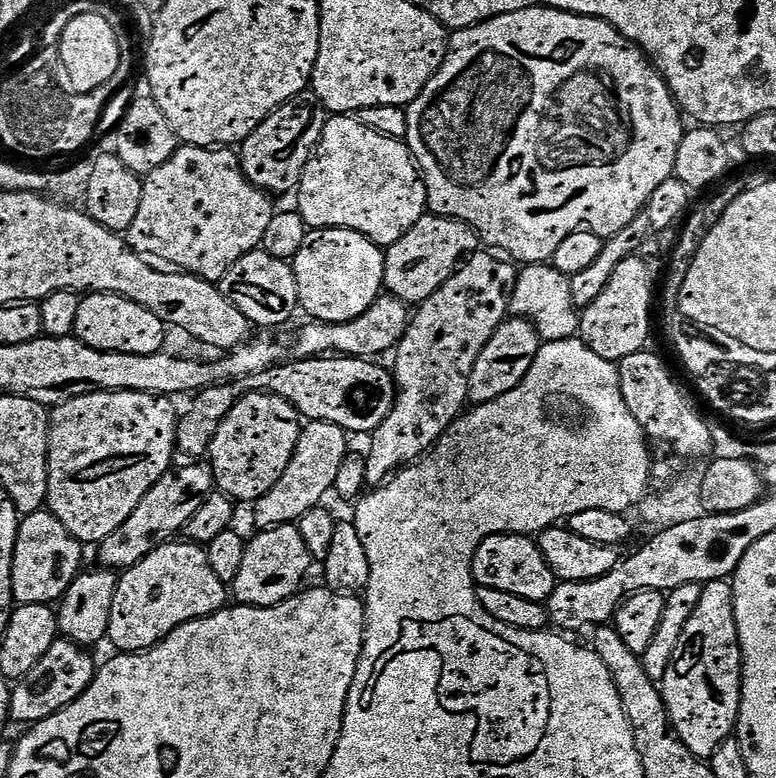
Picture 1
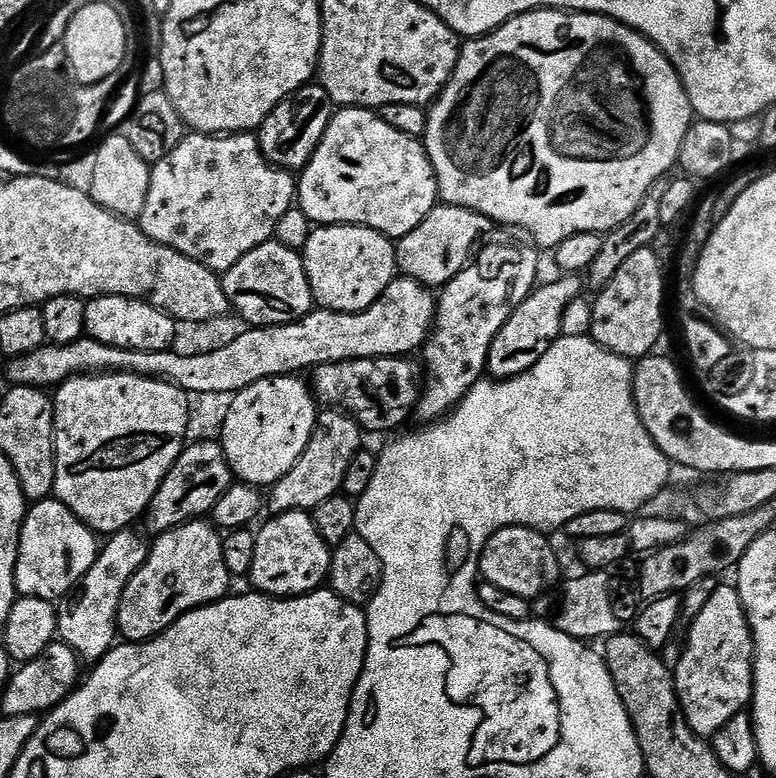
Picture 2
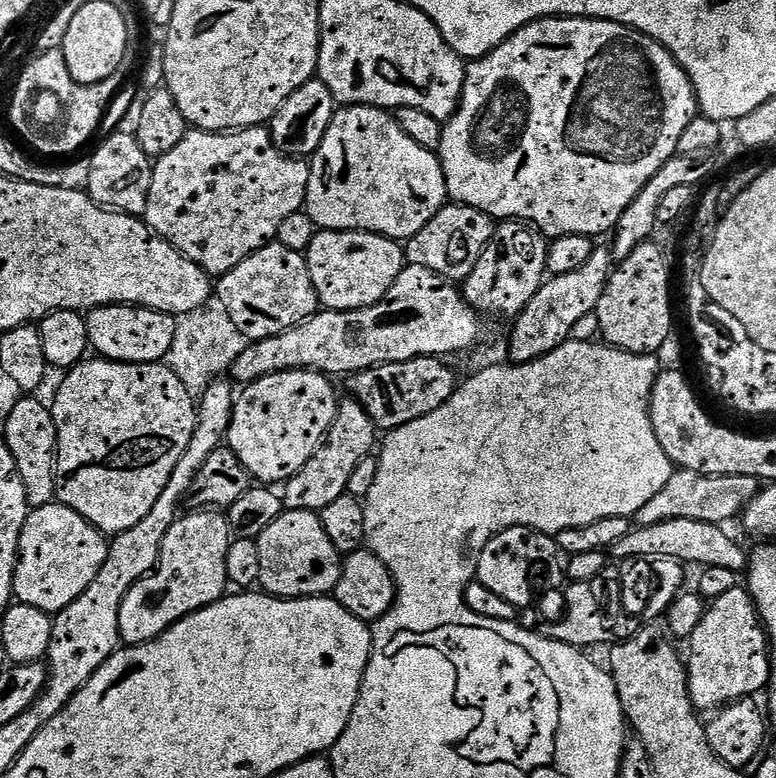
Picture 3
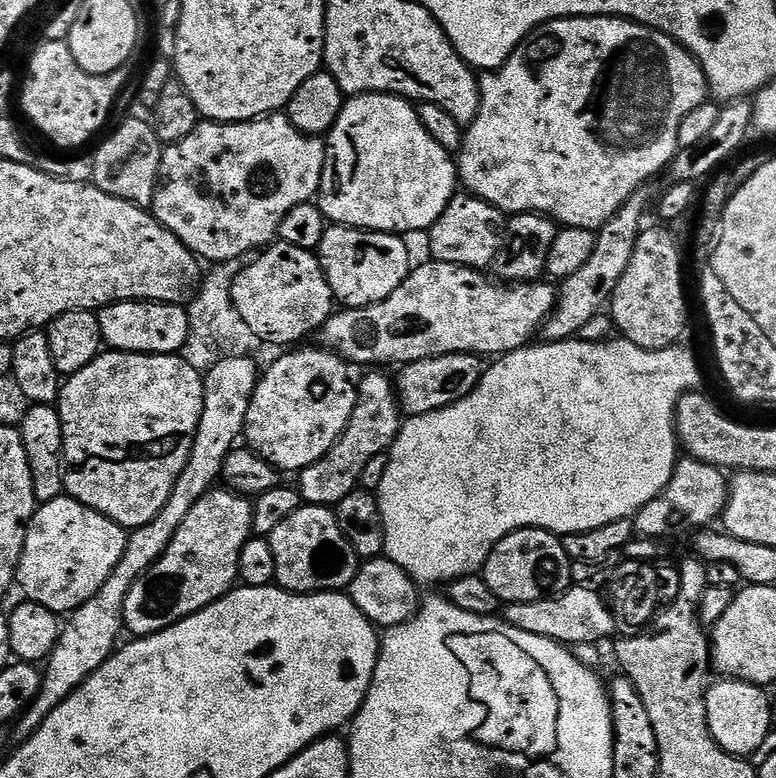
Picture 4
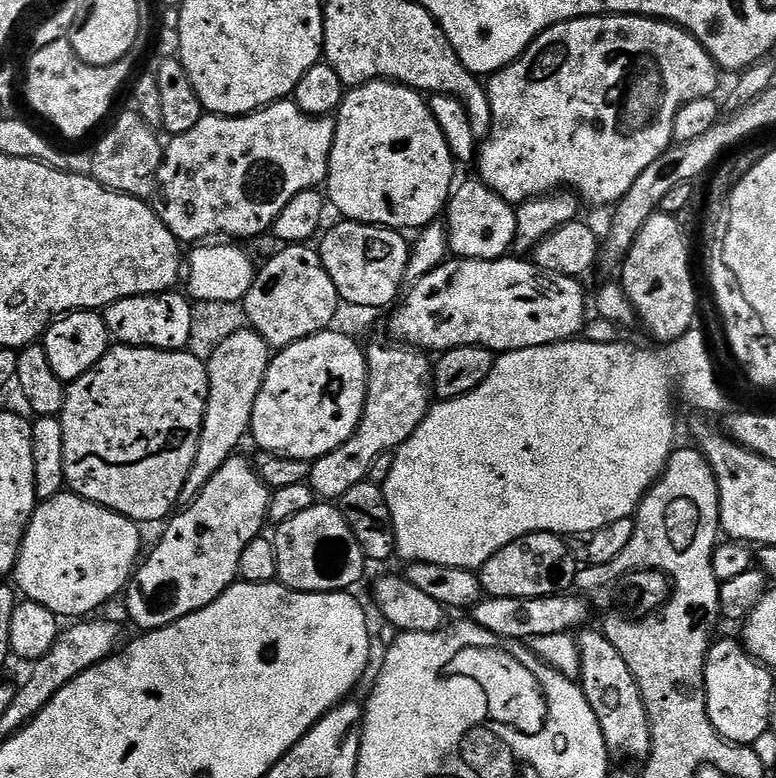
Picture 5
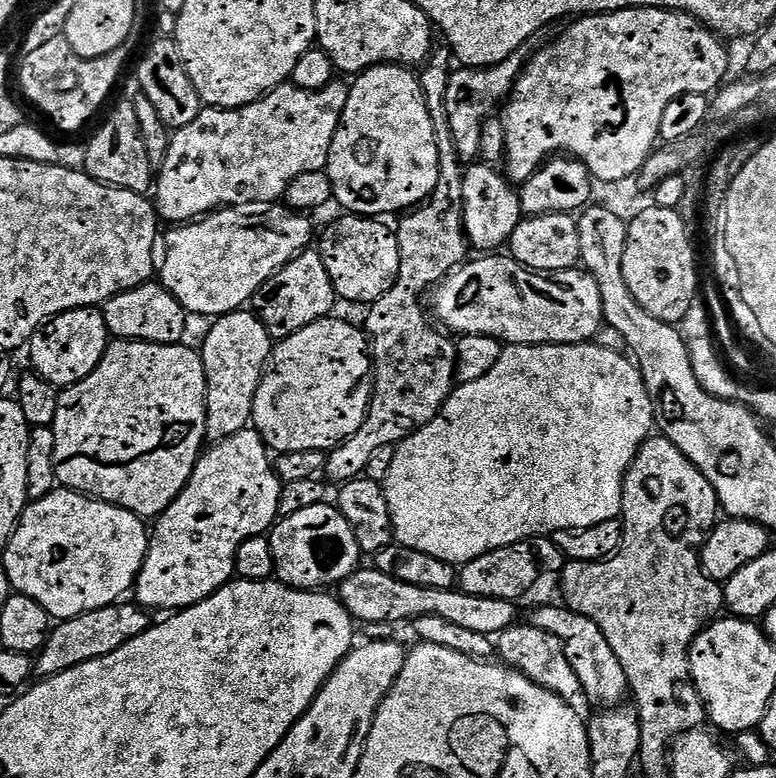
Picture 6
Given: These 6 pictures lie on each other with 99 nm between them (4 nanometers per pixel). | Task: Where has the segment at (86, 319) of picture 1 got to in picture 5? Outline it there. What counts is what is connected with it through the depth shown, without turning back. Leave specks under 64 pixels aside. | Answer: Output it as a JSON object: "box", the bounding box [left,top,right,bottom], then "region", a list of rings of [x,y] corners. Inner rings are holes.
{"box":[102,290,193,352],"region":[[[173,290],[155,296],[122,298],[103,309],[102,315],[108,327],[109,337],[117,345],[178,352],[188,347],[193,307],[193,301],[183,291]]]}

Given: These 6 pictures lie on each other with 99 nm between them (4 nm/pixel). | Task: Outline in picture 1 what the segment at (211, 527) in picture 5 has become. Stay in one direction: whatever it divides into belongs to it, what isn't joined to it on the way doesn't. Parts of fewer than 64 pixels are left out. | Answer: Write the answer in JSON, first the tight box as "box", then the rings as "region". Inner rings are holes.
{"box":[107,542,229,653],"region":[[[165,542],[158,545],[153,552],[146,554],[146,558],[142,558],[142,562],[127,569],[117,579],[114,606],[110,606],[110,626],[107,639],[112,640],[113,646],[121,653],[143,652],[146,648],[152,648],[155,644],[165,640],[178,626],[219,612],[229,603],[229,589],[218,578],[218,574],[210,570],[207,551],[201,545],[191,542],[172,543],[176,542]]]}

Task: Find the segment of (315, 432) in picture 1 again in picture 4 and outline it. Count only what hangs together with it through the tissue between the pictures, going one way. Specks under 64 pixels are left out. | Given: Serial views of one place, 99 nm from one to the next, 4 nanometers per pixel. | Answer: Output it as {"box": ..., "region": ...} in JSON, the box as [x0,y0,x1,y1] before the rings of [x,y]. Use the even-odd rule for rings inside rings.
{"box":[298,370,402,506],"region":[[[380,370],[369,372],[372,372],[369,376],[358,380],[356,409],[336,445],[322,459],[299,473],[298,491],[305,505],[334,506],[342,502],[346,494],[357,491],[358,485],[364,479],[367,464],[376,455],[387,453],[400,432],[402,413],[393,377],[383,376],[380,373],[383,371]]]}

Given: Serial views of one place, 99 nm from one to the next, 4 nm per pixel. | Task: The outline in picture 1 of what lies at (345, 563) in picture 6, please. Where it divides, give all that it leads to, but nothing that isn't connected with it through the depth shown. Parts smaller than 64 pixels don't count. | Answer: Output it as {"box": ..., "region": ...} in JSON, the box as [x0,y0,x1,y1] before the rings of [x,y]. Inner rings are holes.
{"box":[230,524,314,608],"region":[[[279,524],[276,528],[266,528],[255,534],[257,536],[253,540],[247,541],[242,567],[238,570],[238,578],[232,580],[230,592],[237,605],[250,608],[272,608],[290,599],[305,587],[304,579],[308,576],[308,567],[313,567],[314,561],[310,550],[306,550],[306,542],[302,542],[302,534],[296,524]]]}

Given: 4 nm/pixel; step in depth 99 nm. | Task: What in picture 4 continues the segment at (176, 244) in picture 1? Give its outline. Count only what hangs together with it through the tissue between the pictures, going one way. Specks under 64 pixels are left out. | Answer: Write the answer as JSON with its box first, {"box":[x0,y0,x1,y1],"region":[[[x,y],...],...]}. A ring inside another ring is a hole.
{"box":[150,114,325,264],"region":[[[284,114],[234,124],[204,120],[186,138],[163,149],[160,183],[150,211],[163,228],[174,233],[201,261],[226,264],[229,260],[240,260],[247,252],[255,253],[271,245],[277,239],[282,218],[294,206],[309,203],[319,193],[325,147],[321,137],[298,131]]]}

